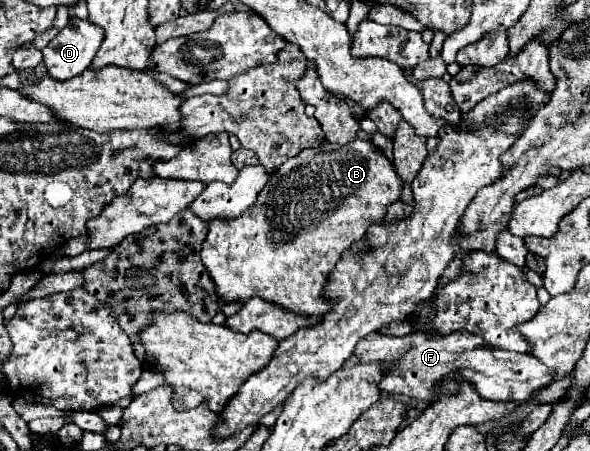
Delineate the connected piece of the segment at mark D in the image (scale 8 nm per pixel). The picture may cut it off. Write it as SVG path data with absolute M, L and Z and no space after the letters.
M73 18L45 48L43 58L49 64L49 76L69 80L85 72L101 46L101 28L93 28L89 20Z

